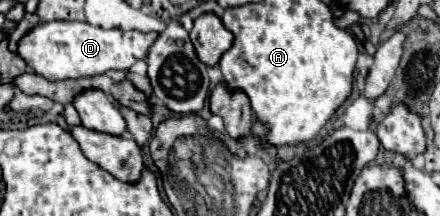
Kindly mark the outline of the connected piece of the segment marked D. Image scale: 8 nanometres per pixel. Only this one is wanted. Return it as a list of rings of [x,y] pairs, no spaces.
[[[53,21],[41,23],[19,41],[19,55],[45,79],[81,79],[103,75],[111,69],[127,71],[139,59],[145,59],[147,49],[153,45],[159,33],[101,29],[79,21]]]

